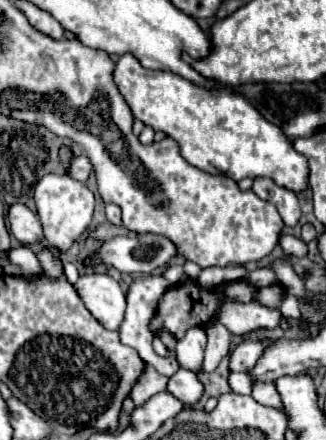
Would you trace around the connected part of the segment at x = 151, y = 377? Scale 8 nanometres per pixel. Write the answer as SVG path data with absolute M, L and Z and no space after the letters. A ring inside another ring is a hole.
M150 364L146 366L144 374L140 376L140 380L136 382L136 386L130 392L130 398L134 400L136 406L144 406L144 402L148 402L148 398L152 398L158 392L166 392L168 390L168 378L158 374Z

